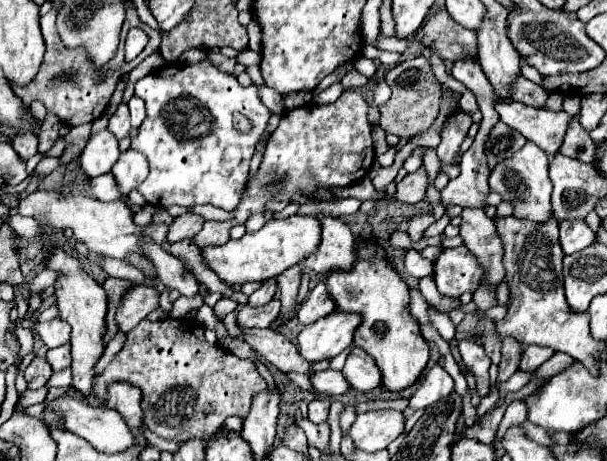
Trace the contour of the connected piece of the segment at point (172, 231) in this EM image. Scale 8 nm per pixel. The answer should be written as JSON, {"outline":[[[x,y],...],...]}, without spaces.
{"outline":[[[183,213],[181,217],[175,217],[175,221],[173,221],[173,225],[169,227],[169,233],[167,233],[169,243],[181,241],[181,239],[187,239],[187,237],[195,237],[201,231],[203,223],[205,223],[205,219],[197,213]]]}

